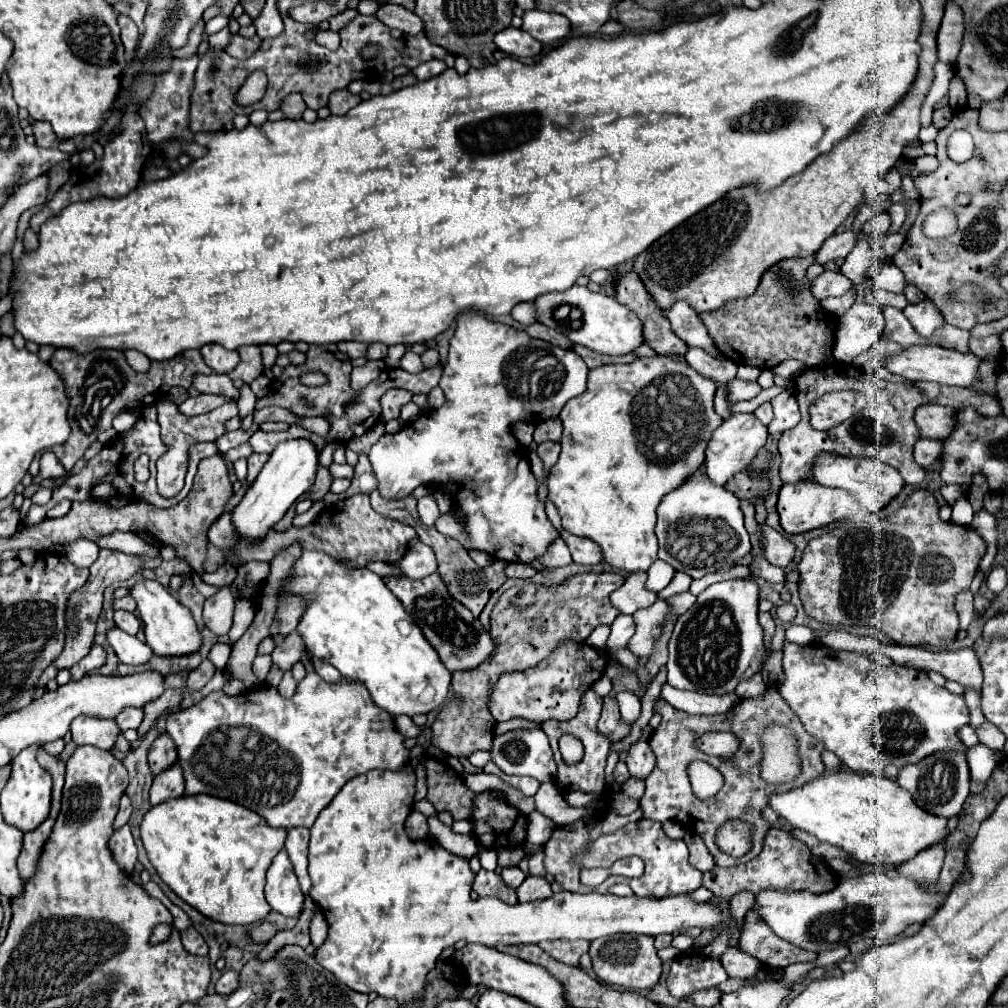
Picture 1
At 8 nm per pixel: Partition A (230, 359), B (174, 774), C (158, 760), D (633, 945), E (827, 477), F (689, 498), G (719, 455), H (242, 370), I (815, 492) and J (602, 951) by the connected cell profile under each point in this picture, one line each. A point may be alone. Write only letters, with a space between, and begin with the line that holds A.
A
B
C
D J
E
F
G
H
I

